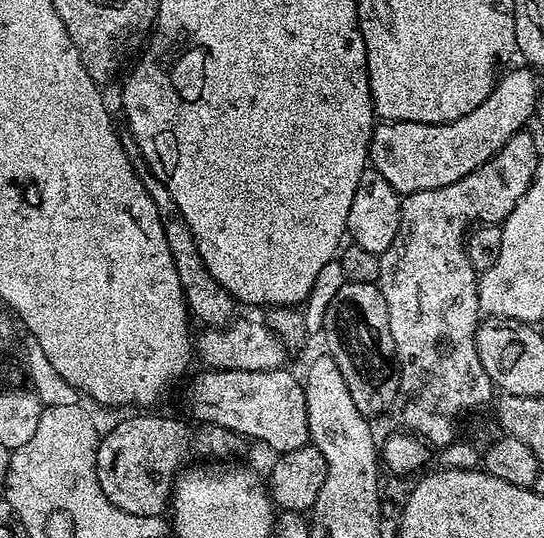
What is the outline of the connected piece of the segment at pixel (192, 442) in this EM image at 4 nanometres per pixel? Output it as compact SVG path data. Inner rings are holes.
M133 414L121 420L97 442L97 477L103 494L119 510L139 517L161 516L170 507L175 481L193 456L193 448L201 456L225 460L240 450L242 437L225 428L201 426L194 434L181 420L153 414Z

